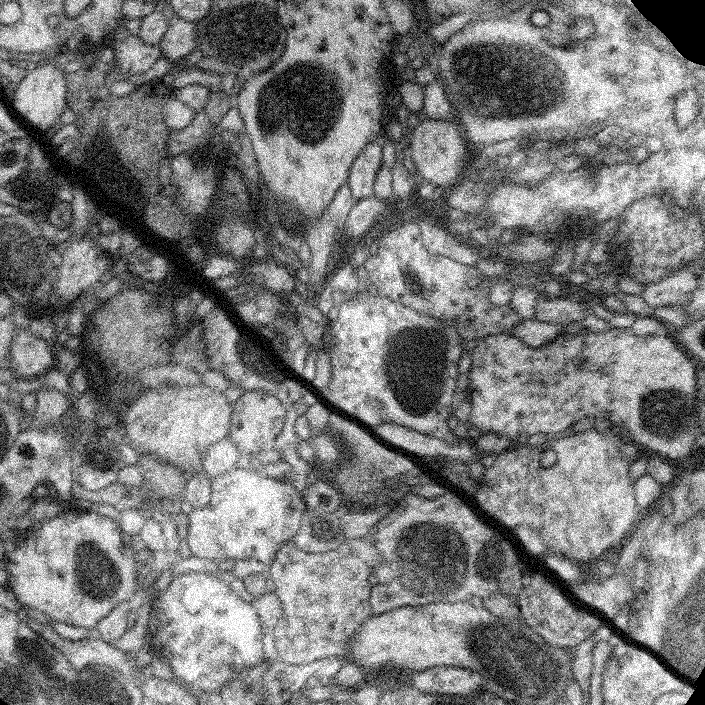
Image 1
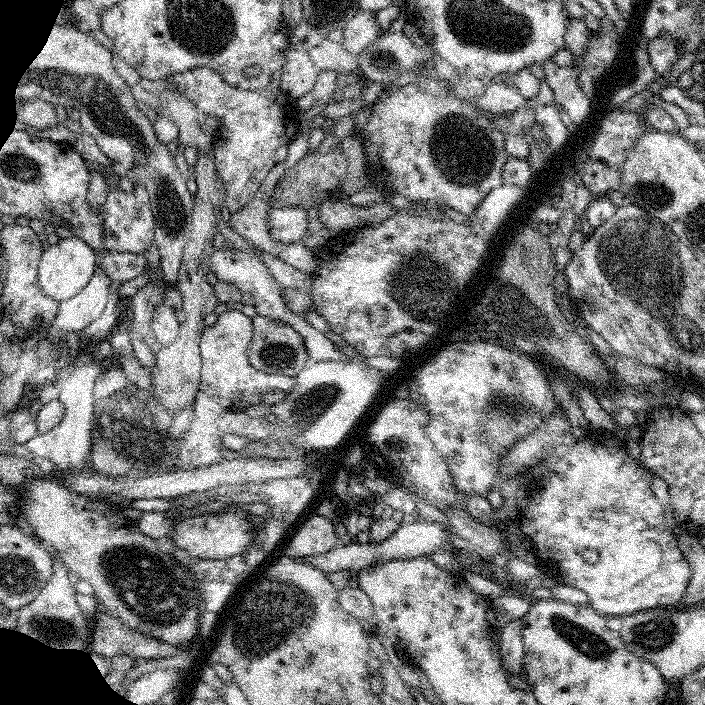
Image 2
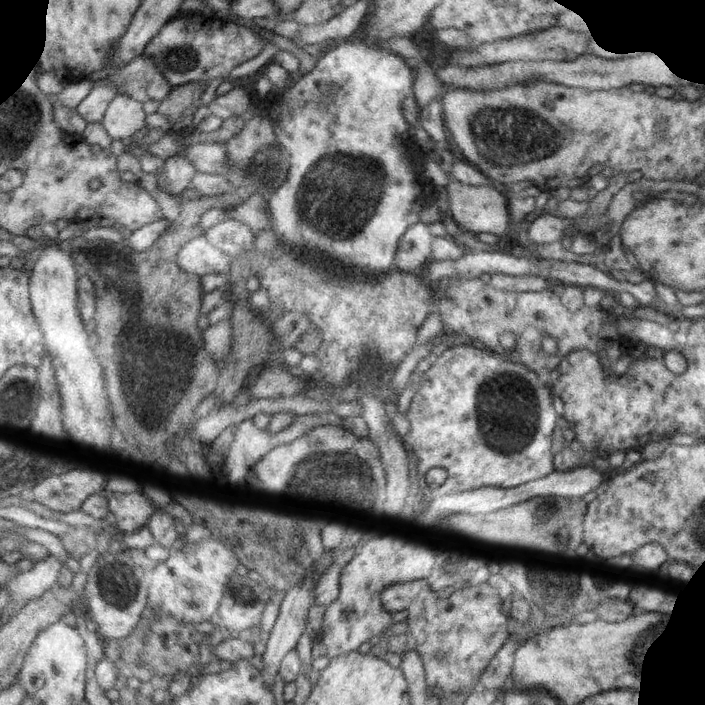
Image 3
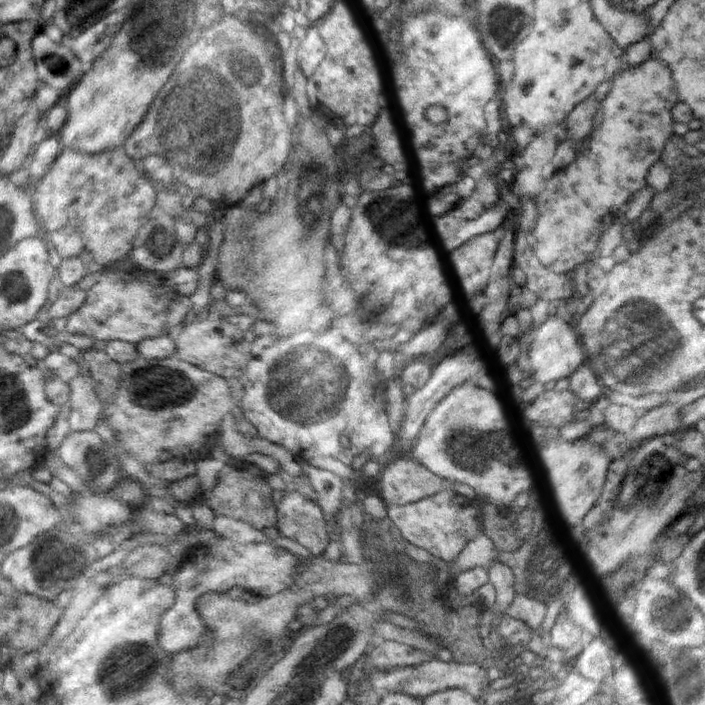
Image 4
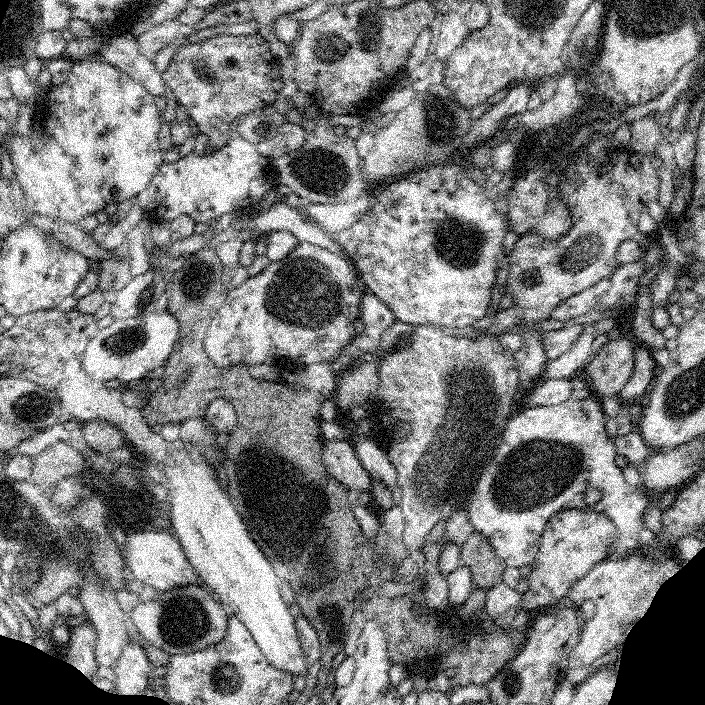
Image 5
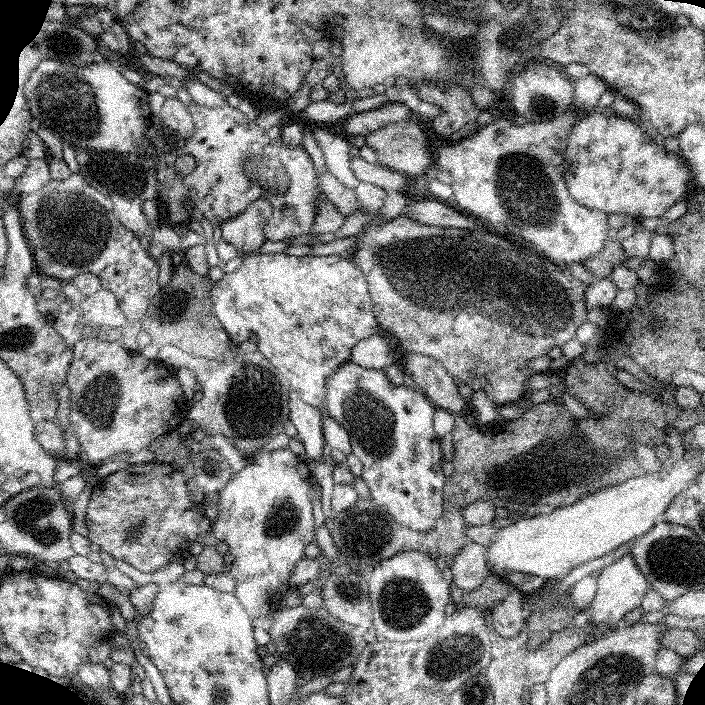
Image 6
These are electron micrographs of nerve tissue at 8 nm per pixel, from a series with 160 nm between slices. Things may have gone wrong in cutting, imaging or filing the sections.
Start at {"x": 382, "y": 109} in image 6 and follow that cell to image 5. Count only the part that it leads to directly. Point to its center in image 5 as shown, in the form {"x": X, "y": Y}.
{"x": 641, "y": 380}

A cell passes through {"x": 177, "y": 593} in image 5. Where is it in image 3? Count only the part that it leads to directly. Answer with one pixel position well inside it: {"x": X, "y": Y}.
{"x": 9, "y": 404}

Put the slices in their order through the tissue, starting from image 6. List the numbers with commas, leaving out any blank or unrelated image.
6, 5, 3, 1, 4, 2

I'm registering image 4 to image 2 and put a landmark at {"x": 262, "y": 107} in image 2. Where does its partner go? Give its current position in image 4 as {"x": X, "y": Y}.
{"x": 195, "y": 573}

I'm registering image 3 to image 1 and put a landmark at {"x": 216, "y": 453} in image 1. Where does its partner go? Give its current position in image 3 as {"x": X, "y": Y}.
{"x": 336, "y": 550}

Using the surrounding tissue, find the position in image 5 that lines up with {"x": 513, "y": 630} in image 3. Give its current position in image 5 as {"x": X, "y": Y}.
{"x": 262, "y": 35}

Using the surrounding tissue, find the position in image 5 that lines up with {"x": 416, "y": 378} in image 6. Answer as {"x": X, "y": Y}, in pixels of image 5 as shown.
{"x": 360, "y": 355}

